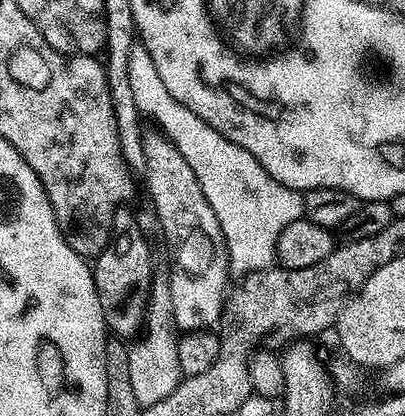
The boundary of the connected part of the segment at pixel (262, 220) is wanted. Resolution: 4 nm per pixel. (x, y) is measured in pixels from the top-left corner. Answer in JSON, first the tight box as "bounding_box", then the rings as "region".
{"bounding_box":[128,41,304,277],"region":[[[136,41],[132,45],[132,53],[128,53],[128,81],[132,88],[132,97],[136,100],[139,112],[143,116],[151,115],[158,121],[157,126],[163,134],[169,136],[180,153],[184,153],[184,159],[188,165],[192,165],[192,173],[196,173],[196,181],[200,181],[200,189],[204,189],[204,197],[208,197],[208,205],[212,205],[212,213],[216,213],[216,219],[220,221],[220,229],[224,233],[226,242],[226,252],[230,258],[230,274],[234,277],[251,275],[254,271],[264,271],[267,267],[275,266],[274,258],[276,241],[292,221],[303,218],[304,215],[304,195],[303,192],[294,191],[288,185],[280,185],[276,177],[272,177],[248,153],[248,149],[240,149],[232,141],[228,141],[208,121],[204,121],[192,109],[180,105],[172,93],[164,86],[164,81],[160,81],[160,73],[156,73],[156,65],[148,53],[145,45]]]}

